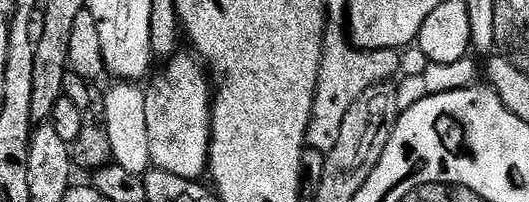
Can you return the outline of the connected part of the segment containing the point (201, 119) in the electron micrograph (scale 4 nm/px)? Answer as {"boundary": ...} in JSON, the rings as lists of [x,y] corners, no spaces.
{"boundary":[[[186,54],[172,55],[162,64],[163,72],[150,80],[151,88],[148,86],[145,91],[145,125],[149,125],[152,164],[165,173],[199,181],[209,171],[213,87],[200,60],[194,54]]]}

